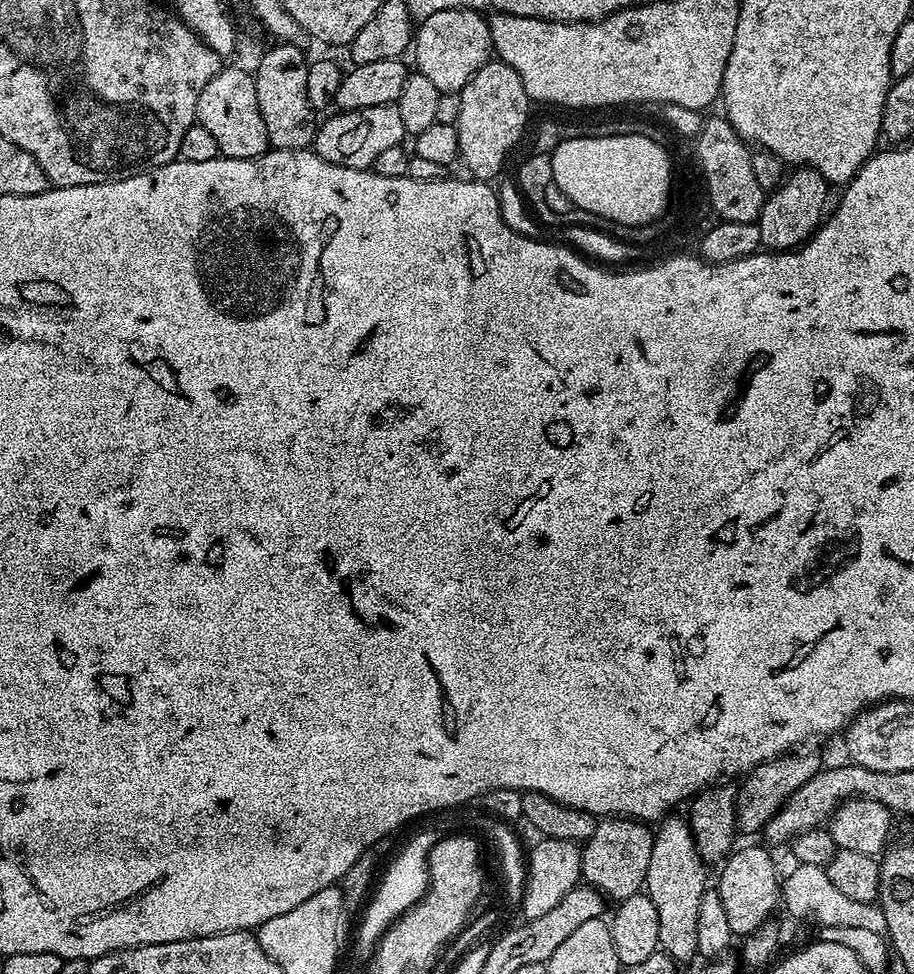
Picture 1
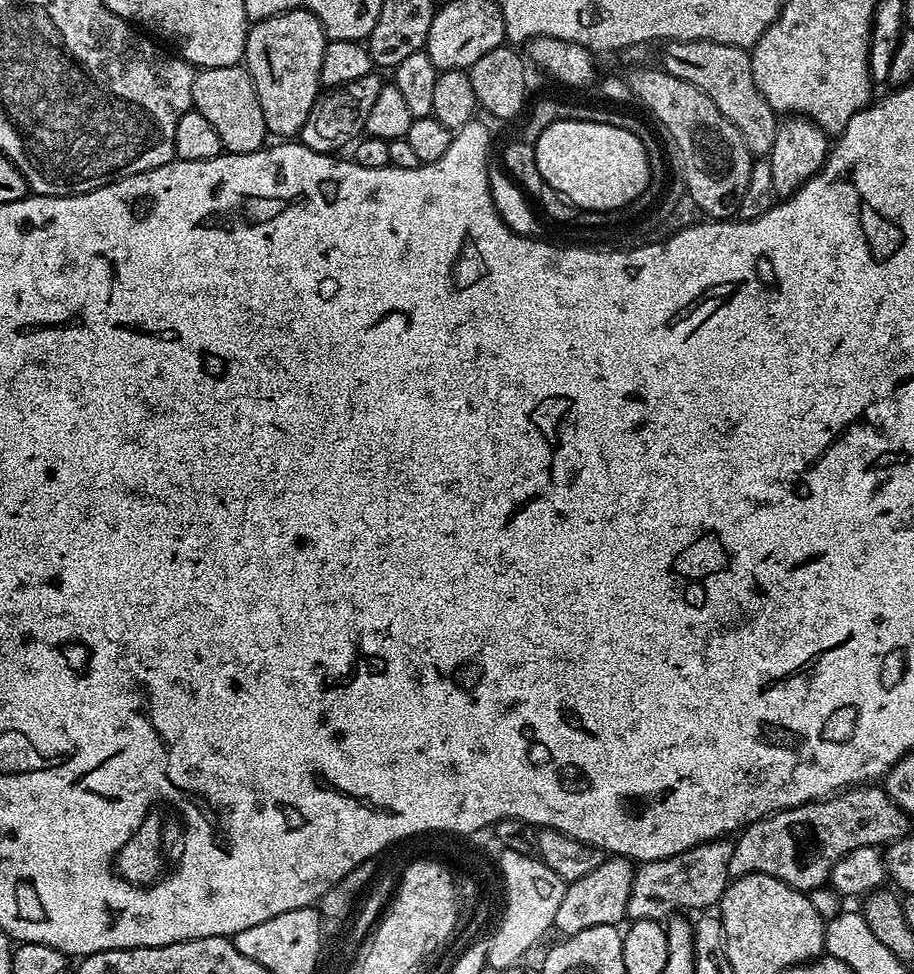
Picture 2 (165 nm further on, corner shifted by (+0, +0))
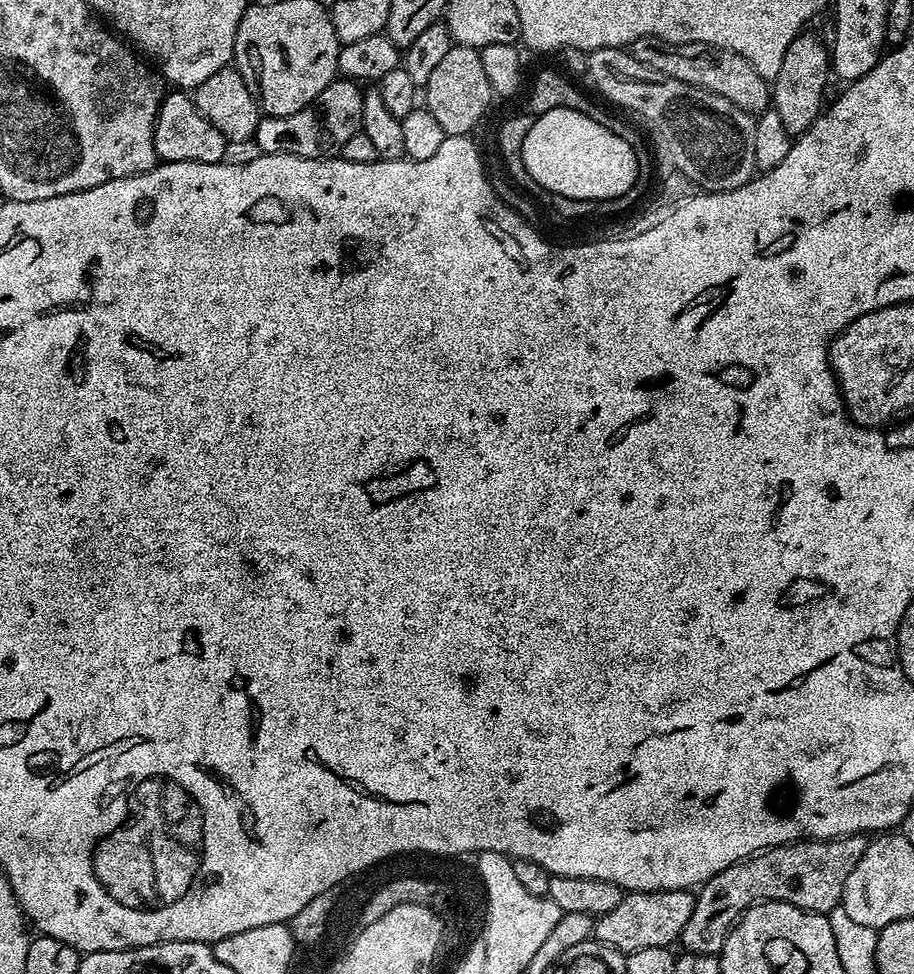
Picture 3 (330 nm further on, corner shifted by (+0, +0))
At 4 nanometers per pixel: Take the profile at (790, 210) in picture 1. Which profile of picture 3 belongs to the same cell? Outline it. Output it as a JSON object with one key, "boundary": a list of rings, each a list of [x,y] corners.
{"boundary":[[[802,30],[790,42],[782,58],[782,67],[771,81],[771,107],[782,118],[782,126],[794,138],[800,136],[820,116],[825,107],[824,87],[830,81],[830,48],[809,30]]]}

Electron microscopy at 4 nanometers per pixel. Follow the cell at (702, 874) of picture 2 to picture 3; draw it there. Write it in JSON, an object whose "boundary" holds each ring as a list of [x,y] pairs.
{"boundary":[[[689,890],[661,892],[629,892],[610,910],[594,920],[594,938],[600,944],[617,948],[625,954],[648,950],[650,946],[671,947],[693,914],[695,895]]]}

